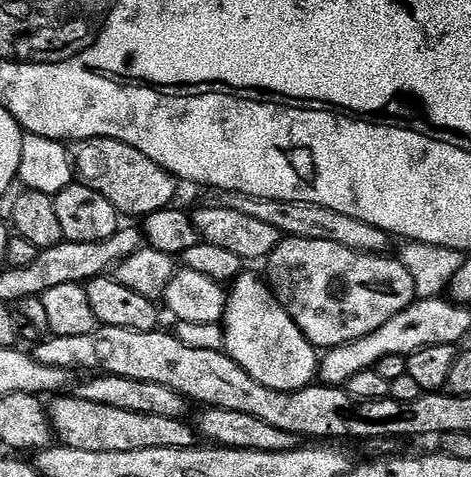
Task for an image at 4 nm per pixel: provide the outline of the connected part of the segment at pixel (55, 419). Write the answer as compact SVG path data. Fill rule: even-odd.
M57 396L48 407L49 423L53 425L56 441L63 446L79 448L83 452L135 452L143 448L179 448L192 450L198 445L199 435L188 421L167 416L139 416L139 412L122 412L120 408L107 408L107 404L91 404L80 396Z

